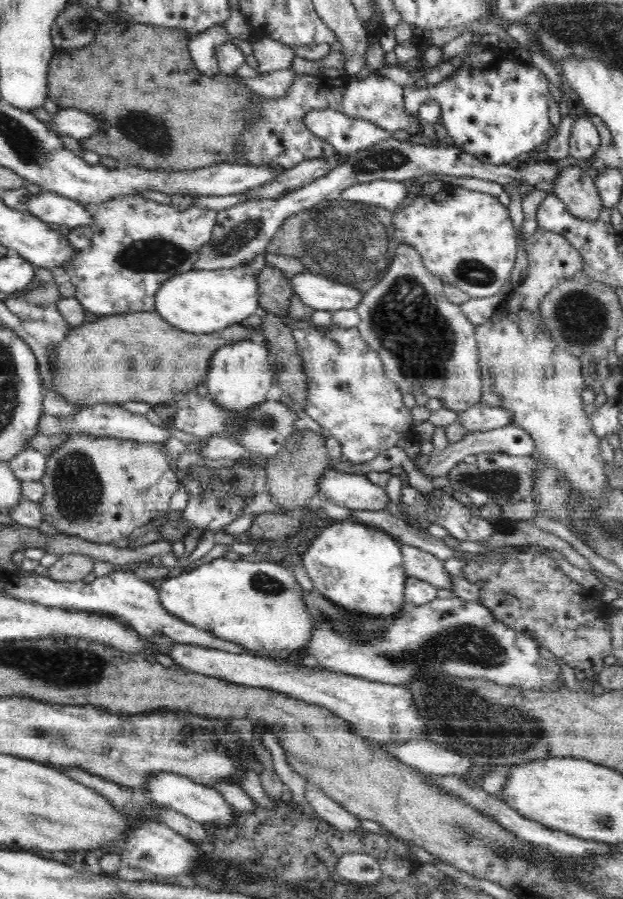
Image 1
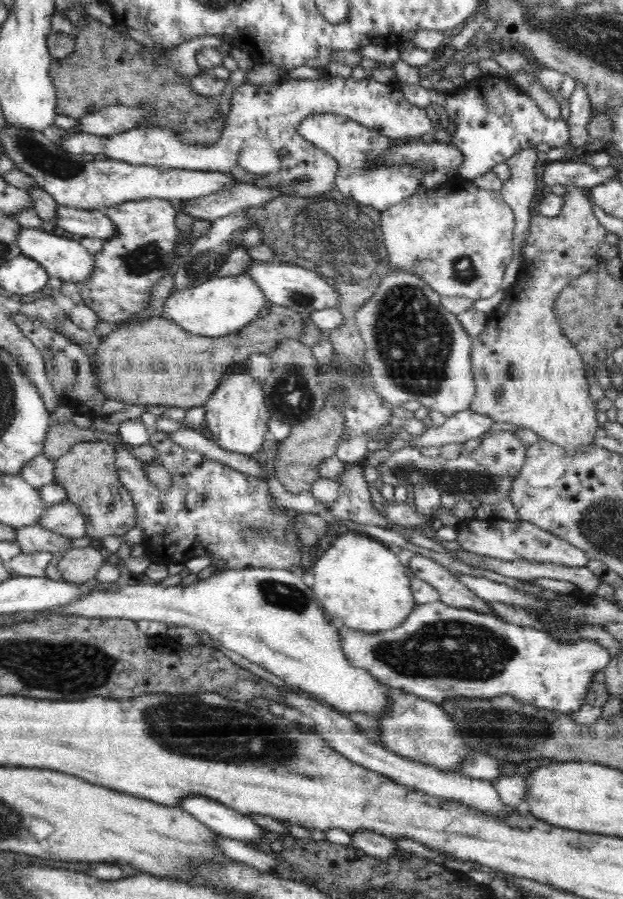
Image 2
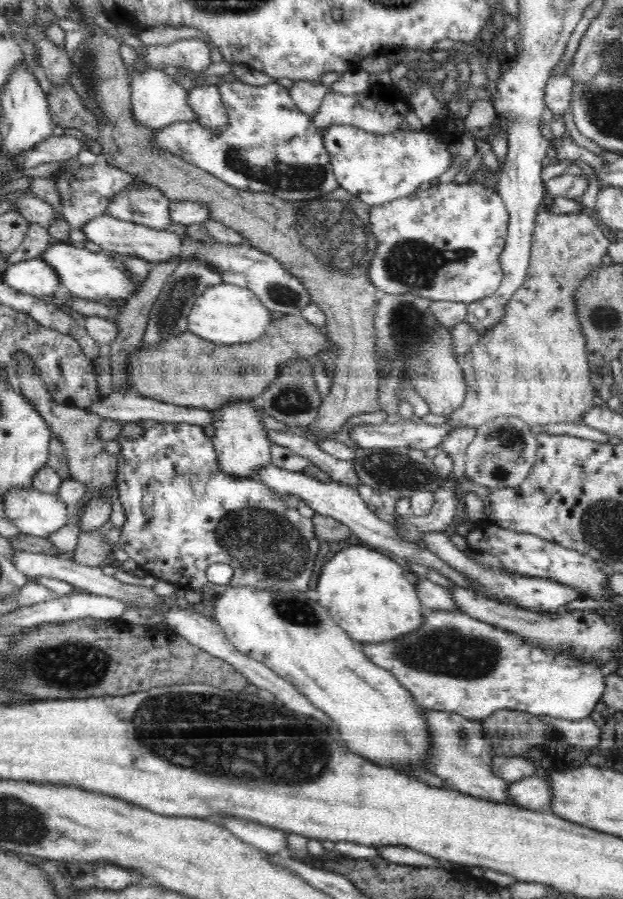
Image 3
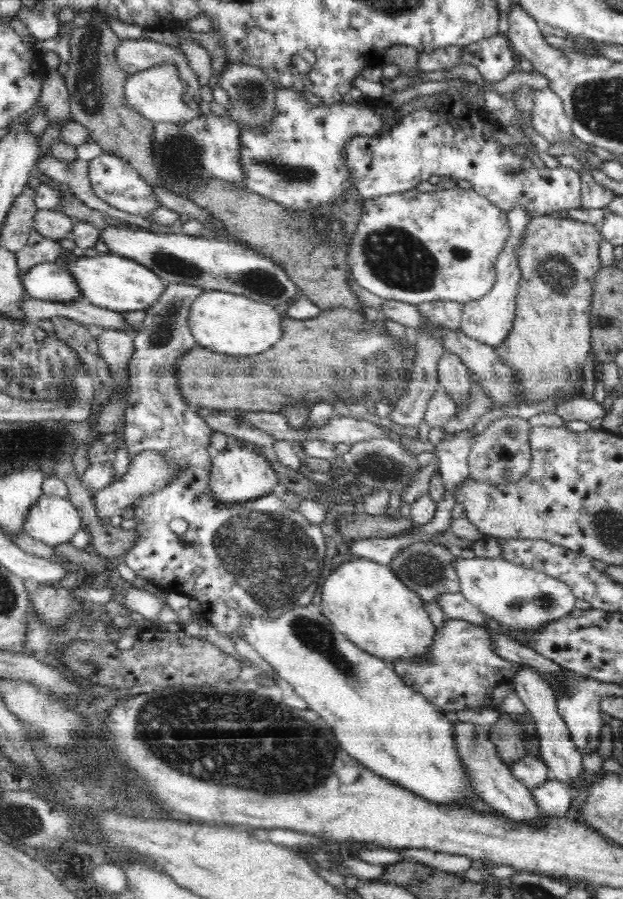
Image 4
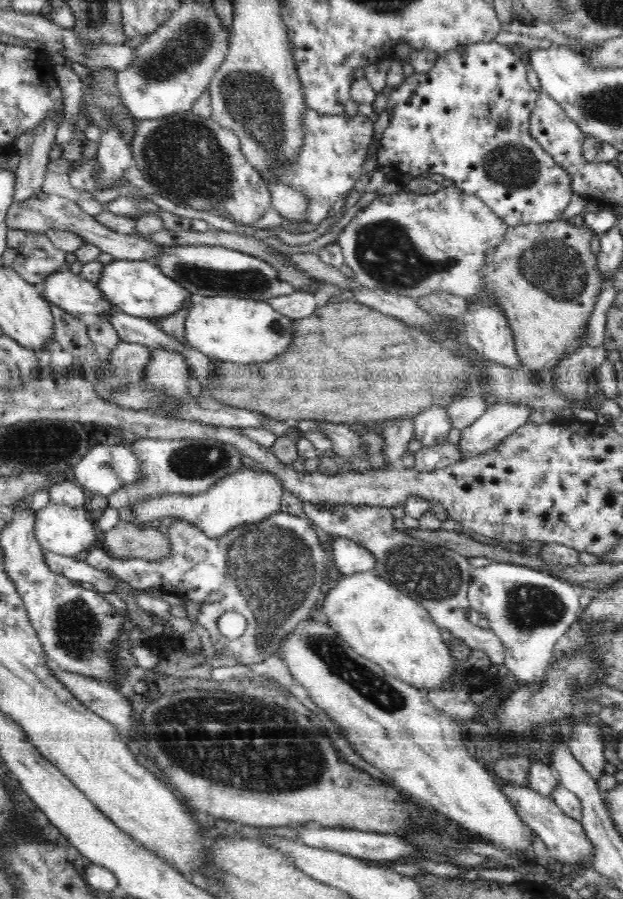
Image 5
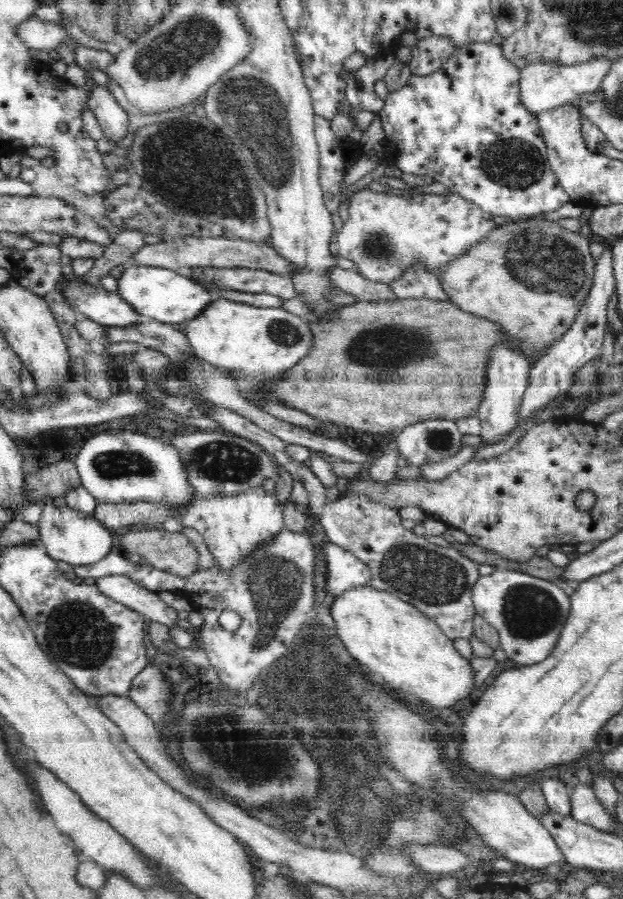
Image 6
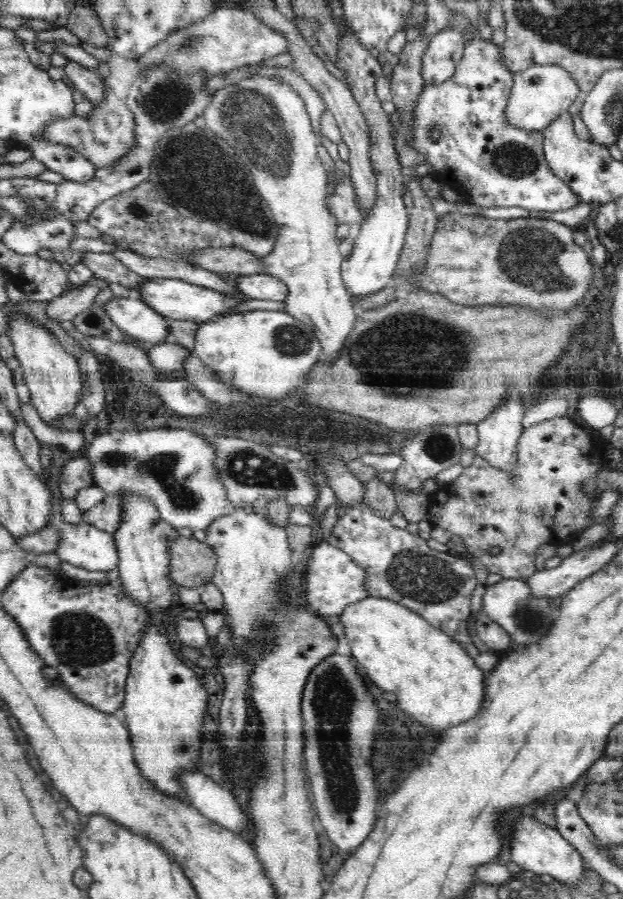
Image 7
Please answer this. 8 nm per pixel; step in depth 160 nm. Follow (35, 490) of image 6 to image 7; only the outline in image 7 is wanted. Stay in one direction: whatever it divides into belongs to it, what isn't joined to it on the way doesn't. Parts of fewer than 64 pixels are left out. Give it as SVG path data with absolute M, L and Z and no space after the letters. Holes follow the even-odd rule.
M86 456L71 458L61 468L58 488L64 498L74 499L81 488L92 485L94 484L91 477L91 464Z

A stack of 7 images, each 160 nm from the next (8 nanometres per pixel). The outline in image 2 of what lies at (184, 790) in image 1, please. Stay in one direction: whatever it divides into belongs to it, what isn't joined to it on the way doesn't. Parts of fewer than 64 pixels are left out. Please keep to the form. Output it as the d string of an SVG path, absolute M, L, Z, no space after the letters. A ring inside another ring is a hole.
M202 795L186 796L179 802L179 807L209 826L218 835L224 835L239 841L258 842L266 831L255 824L250 817L238 814L221 802Z

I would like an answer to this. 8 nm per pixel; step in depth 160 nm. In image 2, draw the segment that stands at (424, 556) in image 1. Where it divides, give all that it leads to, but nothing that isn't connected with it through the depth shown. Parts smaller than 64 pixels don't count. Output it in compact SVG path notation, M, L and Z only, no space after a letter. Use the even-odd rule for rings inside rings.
M415 554L411 558L408 568L416 578L425 580L428 584L437 588L440 593L440 601L448 606L492 614L492 608L488 608L486 600L472 592L456 577L456 574L434 559Z

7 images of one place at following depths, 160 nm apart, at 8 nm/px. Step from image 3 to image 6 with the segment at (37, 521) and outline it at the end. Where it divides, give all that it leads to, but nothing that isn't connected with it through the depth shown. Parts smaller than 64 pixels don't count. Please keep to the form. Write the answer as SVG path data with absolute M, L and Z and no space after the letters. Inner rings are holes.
M46 496L38 503L44 505L44 510L37 525L39 526L39 542L44 546L45 552L55 561L62 560L73 566L78 565L93 565L108 554L118 550L116 545L116 532L110 530L102 524L98 519L94 519L91 513L80 513L79 510L68 509L66 507L56 507L52 503L52 496Z

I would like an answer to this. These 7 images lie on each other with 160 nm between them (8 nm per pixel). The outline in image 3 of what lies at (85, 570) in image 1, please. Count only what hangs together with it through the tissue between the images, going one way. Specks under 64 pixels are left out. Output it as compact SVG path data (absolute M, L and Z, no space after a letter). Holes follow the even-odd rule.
M101 529L82 531L72 559L84 566L99 567L110 551L117 551L110 543L104 541L105 531Z

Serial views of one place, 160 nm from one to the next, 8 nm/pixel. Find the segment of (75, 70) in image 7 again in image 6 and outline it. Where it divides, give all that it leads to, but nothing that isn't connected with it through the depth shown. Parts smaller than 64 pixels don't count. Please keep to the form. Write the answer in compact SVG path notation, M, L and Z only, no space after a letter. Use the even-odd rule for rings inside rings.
M95 83L88 96L87 106L101 125L104 138L116 142L126 138L129 114L119 105L107 87Z

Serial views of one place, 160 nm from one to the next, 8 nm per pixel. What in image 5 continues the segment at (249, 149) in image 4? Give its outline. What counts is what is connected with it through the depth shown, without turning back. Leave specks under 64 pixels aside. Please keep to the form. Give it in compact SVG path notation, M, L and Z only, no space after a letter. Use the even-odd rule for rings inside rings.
M308 106L305 113L306 146L302 146L302 154L297 154L294 166L286 166L286 170L282 170L282 178L290 182L290 187L298 186L302 195L310 198L310 214L306 214L306 218L310 218L312 225L318 225L329 216L329 211L341 196L354 190L374 136L374 123L362 113L357 113L355 117L344 113L325 115Z

